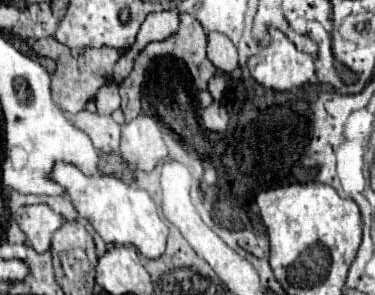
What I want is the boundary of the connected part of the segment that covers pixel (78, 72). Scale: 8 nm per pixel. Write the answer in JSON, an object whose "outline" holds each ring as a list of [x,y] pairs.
{"outline":[[[42,39],[36,43],[36,51],[38,55],[46,55],[50,59],[56,61],[56,71],[52,73],[52,97],[54,97],[54,103],[68,111],[68,113],[76,113],[76,111],[82,111],[84,105],[94,99],[96,91],[110,83],[112,79],[112,67],[114,63],[118,61],[120,57],[120,51],[118,49],[112,49],[112,47],[102,47],[102,49],[88,49],[84,51],[84,55],[80,57],[72,57],[70,49],[62,43],[58,43],[56,39]]]}

